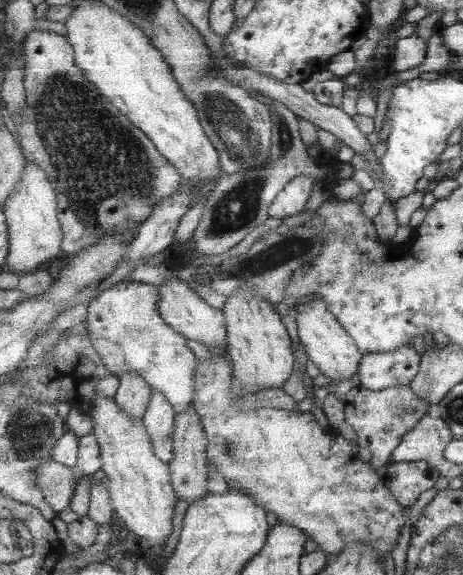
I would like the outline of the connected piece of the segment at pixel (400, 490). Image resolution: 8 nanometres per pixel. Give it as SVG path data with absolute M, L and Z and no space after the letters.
M426 460L417 462L393 462L384 476L388 487L403 506L410 507L419 498L435 488L443 476L442 472Z

